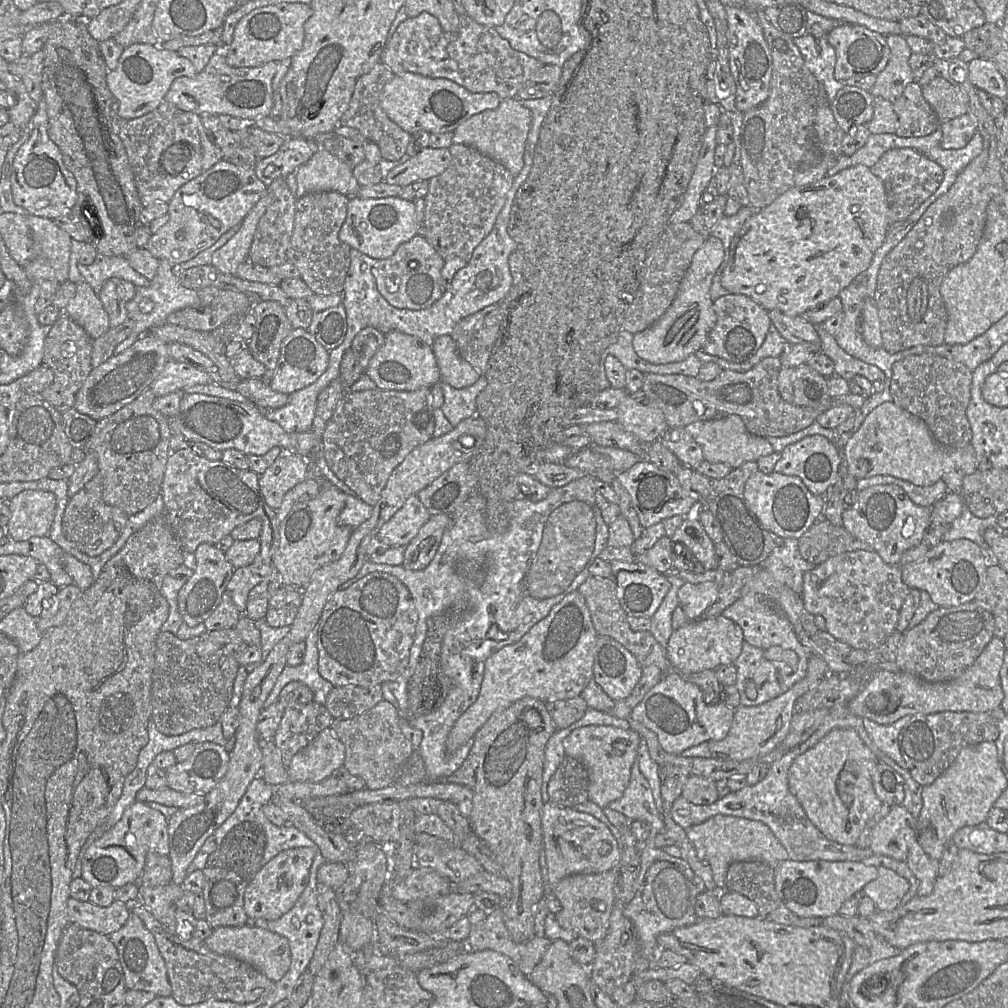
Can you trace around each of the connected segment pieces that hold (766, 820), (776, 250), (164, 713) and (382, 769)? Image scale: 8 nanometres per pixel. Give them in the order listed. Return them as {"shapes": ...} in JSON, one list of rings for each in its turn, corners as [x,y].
{"shapes":[[[[803,743],[797,745],[796,747],[790,749],[789,751],[786,751],[785,754],[779,759],[774,761],[773,763],[770,764],[769,770],[767,775],[765,776],[765,778],[763,780],[761,780],[760,782],[758,782],[755,785],[746,785],[745,787],[743,787],[742,789],[736,791],[736,792],[731,792],[729,794],[727,794],[725,797],[723,798],[719,798],[716,802],[710,804],[710,805],[695,805],[690,803],[689,801],[687,801],[682,795],[680,795],[672,804],[672,808],[671,808],[671,815],[672,818],[674,820],[674,822],[676,824],[678,824],[681,828],[687,830],[688,828],[694,826],[694,825],[698,825],[701,824],[703,822],[705,822],[706,820],[708,820],[709,818],[716,816],[716,815],[728,815],[728,816],[735,816],[735,817],[743,817],[746,819],[750,819],[750,820],[757,820],[762,822],[763,824],[765,824],[767,827],[769,827],[769,829],[772,831],[772,833],[775,835],[775,837],[780,841],[780,843],[783,845],[783,847],[786,849],[789,859],[794,860],[794,861],[812,861],[812,860],[827,860],[827,861],[863,861],[865,858],[868,858],[872,855],[874,855],[874,853],[871,851],[871,849],[868,848],[858,848],[855,845],[843,845],[840,843],[837,843],[835,841],[832,841],[830,839],[828,839],[807,817],[804,809],[802,808],[801,804],[799,803],[799,801],[797,800],[797,798],[790,792],[789,790],[789,786],[788,786],[788,770],[791,766],[791,764],[793,763],[794,759],[799,756],[797,753],[799,753],[799,747],[802,745]]],[[[851,166],[839,171],[834,176],[825,176],[815,183],[793,186],[765,208],[755,210],[733,238],[727,252],[727,263],[721,276],[721,285],[731,294],[749,297],[766,311],[778,310],[788,316],[800,316],[816,305],[836,298],[857,275],[869,267],[876,250],[885,239],[888,227],[888,202],[884,185],[866,166]]],[[[234,628],[206,631],[189,639],[180,639],[169,631],[160,631],[151,690],[152,720],[157,729],[165,735],[175,736],[220,722],[223,713],[231,705],[234,683],[240,667],[237,654],[246,646],[253,645],[245,644]]],[[[385,699],[352,718],[333,719],[330,728],[345,747],[343,769],[362,778],[365,788],[370,790],[381,789],[396,782],[402,765],[417,752],[401,730],[399,711]]]]}

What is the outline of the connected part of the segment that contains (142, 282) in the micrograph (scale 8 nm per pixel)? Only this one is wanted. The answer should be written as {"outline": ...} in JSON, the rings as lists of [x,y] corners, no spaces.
{"outline":[[[97,253],[97,257],[92,264],[82,265],[79,262],[78,270],[97,295],[104,283],[110,278],[120,278],[131,282],[136,288],[150,284],[146,277],[131,267],[126,257],[109,257]]]}

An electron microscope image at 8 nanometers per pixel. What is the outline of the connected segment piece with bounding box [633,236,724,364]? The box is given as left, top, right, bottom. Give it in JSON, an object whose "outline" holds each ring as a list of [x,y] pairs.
{"outline":[[[713,236],[707,237],[704,244],[694,253],[671,305],[653,325],[634,334],[633,348],[640,358],[652,364],[666,364],[683,361],[701,350],[716,322],[710,287],[723,261],[724,248],[721,240]]]}

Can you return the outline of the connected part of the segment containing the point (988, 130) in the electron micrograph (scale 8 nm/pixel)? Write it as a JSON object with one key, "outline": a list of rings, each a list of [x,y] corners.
{"outline":[[[957,57],[935,60],[931,66],[937,76],[967,94],[968,114],[983,139],[983,150],[882,260],[874,300],[883,348],[891,354],[914,346],[940,346],[945,343],[948,313],[940,293],[941,284],[954,267],[967,262],[975,254],[983,235],[987,206],[995,196],[1006,190],[997,149],[996,119],[981,105],[977,89],[968,79],[968,64]]]}

